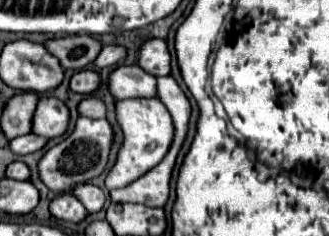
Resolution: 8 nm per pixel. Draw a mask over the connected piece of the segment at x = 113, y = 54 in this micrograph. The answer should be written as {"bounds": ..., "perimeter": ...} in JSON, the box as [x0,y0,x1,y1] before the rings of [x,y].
{"bounds":[95,45,127,67],"perimeter":[[[105,45],[103,51],[99,53],[99,57],[95,59],[95,67],[109,67],[115,65],[119,61],[123,61],[127,57],[127,49],[121,45]]]}

